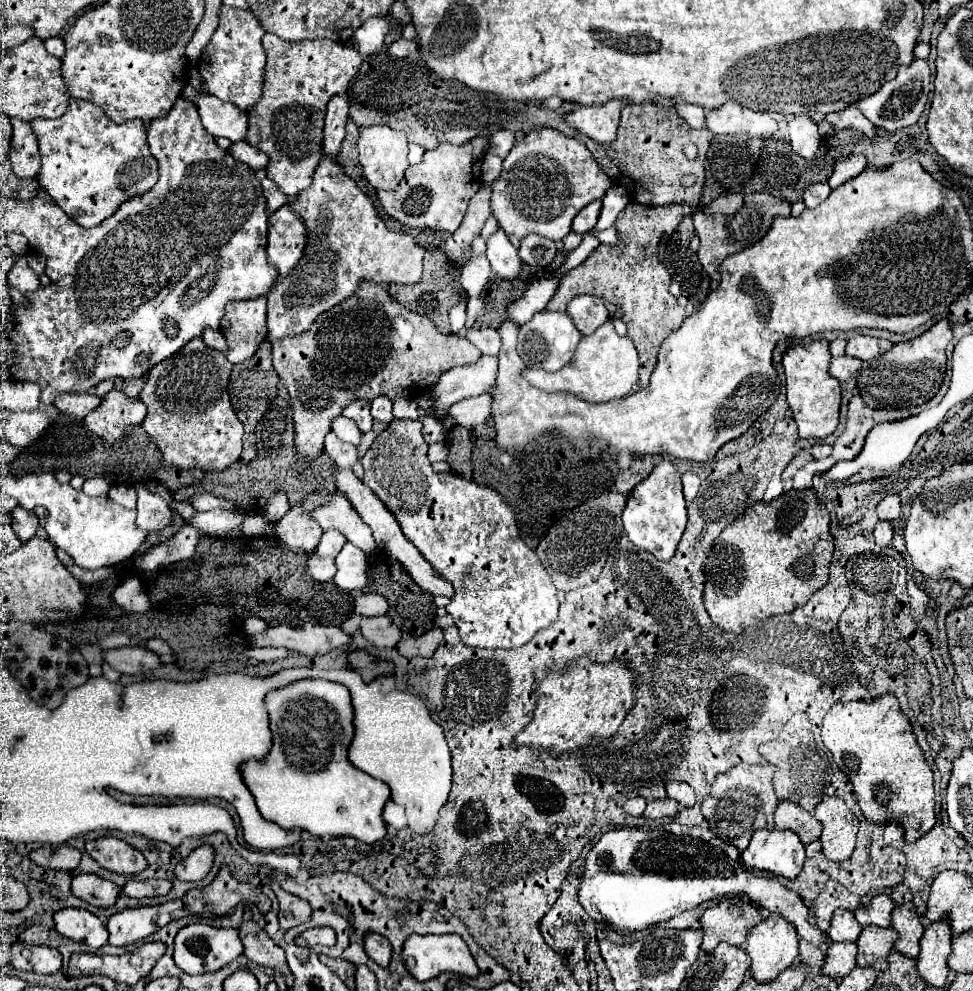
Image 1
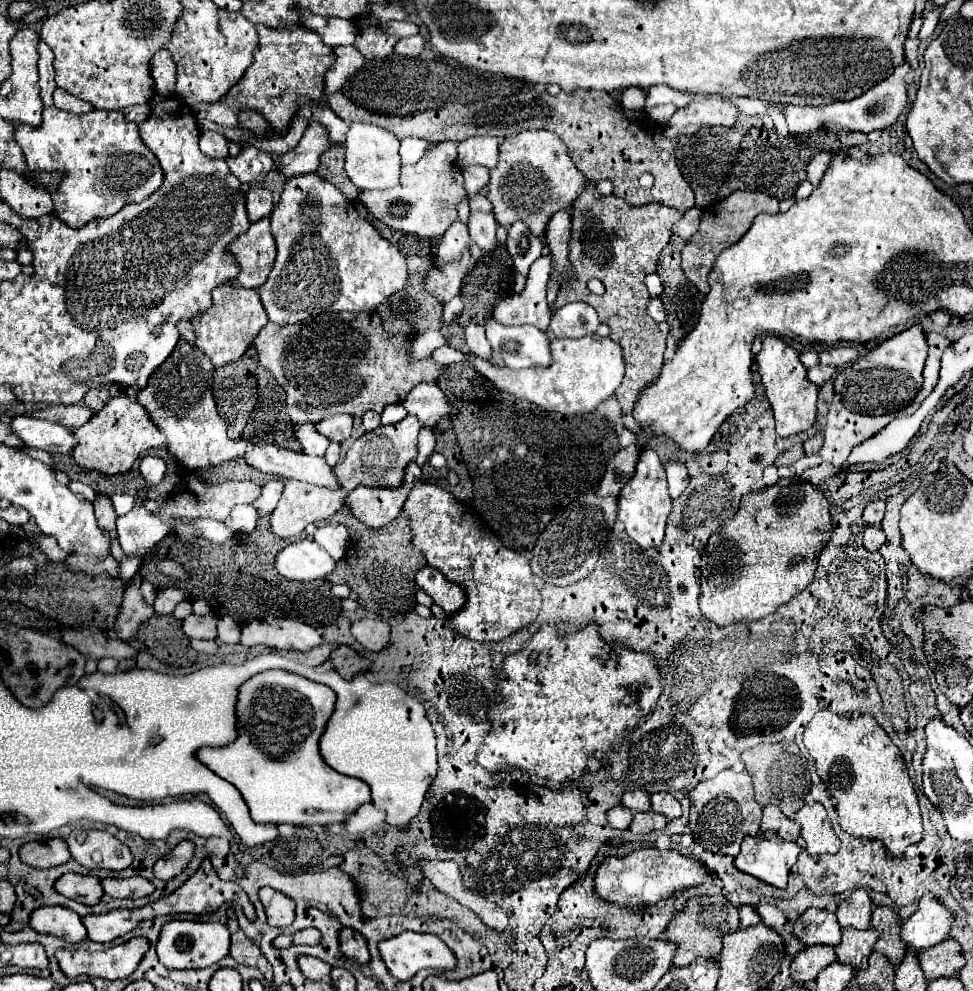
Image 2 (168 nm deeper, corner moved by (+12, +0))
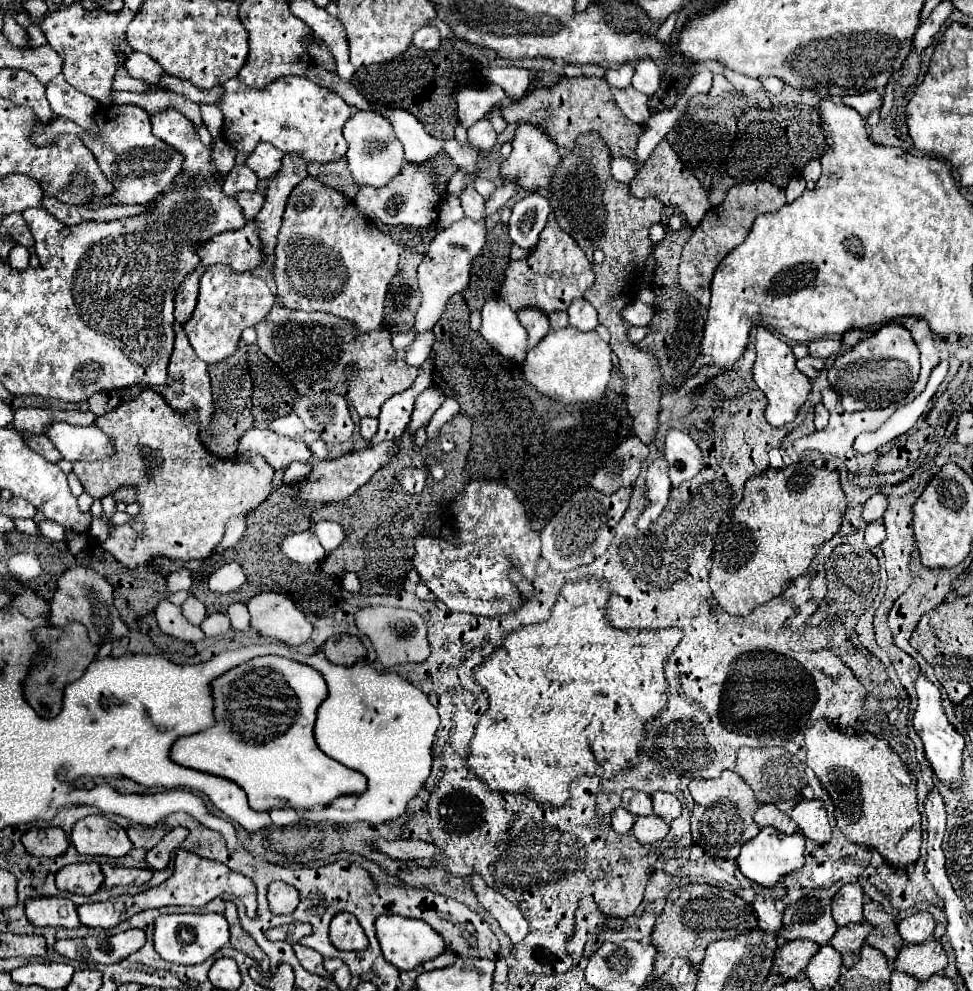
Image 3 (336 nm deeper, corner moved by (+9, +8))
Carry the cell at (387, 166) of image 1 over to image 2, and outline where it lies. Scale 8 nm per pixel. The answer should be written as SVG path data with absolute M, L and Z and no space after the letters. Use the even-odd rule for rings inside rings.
M352 123L346 133L346 175L360 189L390 189L400 177L400 141L386 129L370 123Z

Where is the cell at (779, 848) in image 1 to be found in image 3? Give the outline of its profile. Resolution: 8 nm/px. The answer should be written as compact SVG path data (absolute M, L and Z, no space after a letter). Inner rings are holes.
M763 827L757 837L753 837L749 843L745 843L741 847L737 863L739 863L741 873L747 879L751 879L763 887L775 887L781 877L793 873L795 869L799 869L805 863L803 847L805 847L805 837L801 833L783 835L773 827Z

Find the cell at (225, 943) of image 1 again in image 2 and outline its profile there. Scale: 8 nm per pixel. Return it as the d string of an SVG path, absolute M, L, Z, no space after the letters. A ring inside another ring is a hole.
M170 921L162 927L156 943L158 959L168 969L202 969L210 967L228 955L230 931L222 923L200 923L200 921Z

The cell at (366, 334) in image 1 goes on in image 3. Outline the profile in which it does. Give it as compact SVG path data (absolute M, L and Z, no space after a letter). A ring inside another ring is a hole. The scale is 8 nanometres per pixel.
M275 305L273 311L255 325L261 353L281 367L293 381L299 397L323 391L343 395L361 417L377 417L381 405L391 395L413 385L419 369L395 359L391 333L385 327L367 333L357 333L355 327L353 321L331 313L291 311L281 305Z

